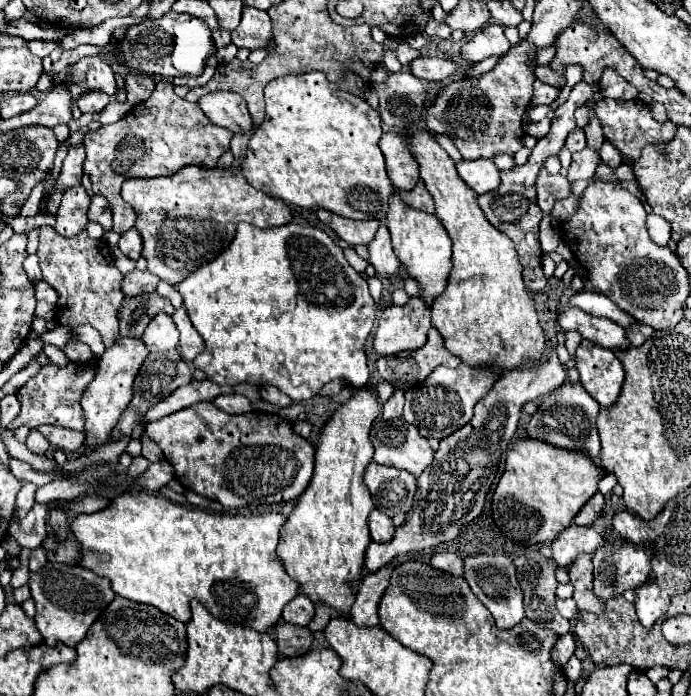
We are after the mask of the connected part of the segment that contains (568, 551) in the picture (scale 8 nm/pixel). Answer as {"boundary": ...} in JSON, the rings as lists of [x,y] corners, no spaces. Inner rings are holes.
{"boundary":[[[570,525],[558,533],[552,543],[552,557],[558,565],[568,567],[578,553],[594,553],[604,543],[602,535],[594,527]]]}

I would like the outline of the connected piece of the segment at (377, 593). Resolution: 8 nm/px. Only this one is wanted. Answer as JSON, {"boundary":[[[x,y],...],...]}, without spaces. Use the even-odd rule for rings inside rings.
{"boundary":[[[392,561],[390,565],[382,567],[376,573],[368,573],[360,585],[358,597],[350,609],[352,621],[360,627],[372,627],[378,625],[378,601],[388,587],[388,579],[392,569],[398,565],[398,561]]]}

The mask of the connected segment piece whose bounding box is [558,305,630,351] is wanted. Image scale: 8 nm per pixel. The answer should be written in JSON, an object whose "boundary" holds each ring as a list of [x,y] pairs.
{"boundary":[[[566,305],[558,313],[558,323],[566,331],[576,329],[584,339],[588,339],[600,347],[606,347],[612,351],[626,351],[630,347],[624,327],[620,327],[614,321],[608,321],[604,317],[592,317],[580,309],[572,309],[570,305]]]}

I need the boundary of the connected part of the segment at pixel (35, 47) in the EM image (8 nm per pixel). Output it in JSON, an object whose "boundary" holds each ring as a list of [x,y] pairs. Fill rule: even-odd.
{"boundary":[[[42,39],[42,41],[28,41],[28,49],[30,49],[34,55],[38,55],[38,57],[50,55],[54,47],[56,47],[54,41],[44,41],[44,39]]]}

